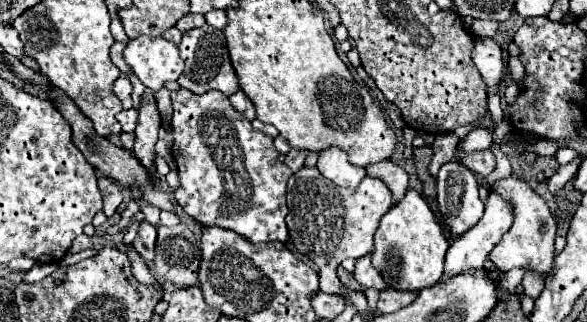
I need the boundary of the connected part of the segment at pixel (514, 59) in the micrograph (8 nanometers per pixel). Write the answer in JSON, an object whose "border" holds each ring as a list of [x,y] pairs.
{"border":[[[511,56],[511,58],[509,58],[509,70],[511,70],[511,76],[513,76],[513,80],[515,80],[517,84],[521,84],[525,70],[523,70],[523,64],[521,64],[519,56]]]}

